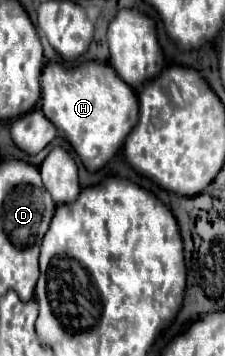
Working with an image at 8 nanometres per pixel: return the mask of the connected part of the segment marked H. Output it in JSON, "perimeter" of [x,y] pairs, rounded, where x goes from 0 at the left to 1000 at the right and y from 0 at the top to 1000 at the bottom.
{"perimeter":[[[396,171],[333,194],[218,177],[182,211],[182,312],[307,390],[369,463],[396,480],[431,480],[529,424],[600,357],[618,289],[600,256],[493,199],[484,177]]]}

